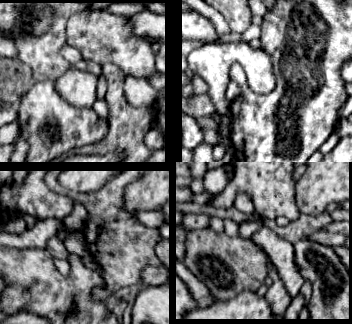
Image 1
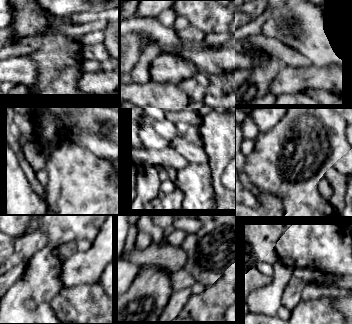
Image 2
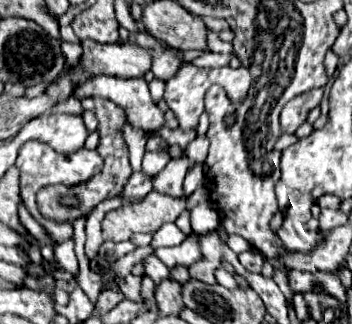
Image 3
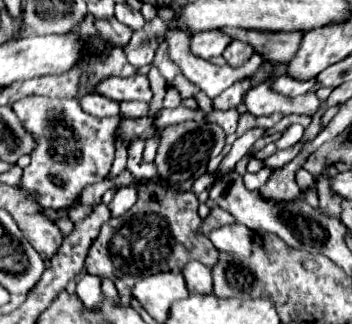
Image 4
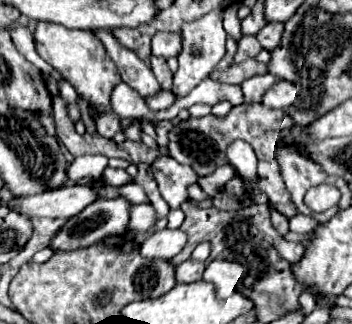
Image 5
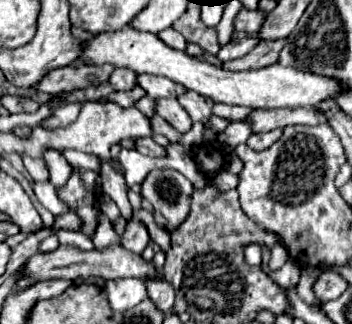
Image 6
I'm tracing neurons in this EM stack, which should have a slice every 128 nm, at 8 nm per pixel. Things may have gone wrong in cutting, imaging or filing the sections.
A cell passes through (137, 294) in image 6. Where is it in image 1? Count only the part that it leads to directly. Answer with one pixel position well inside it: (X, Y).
(246, 231)

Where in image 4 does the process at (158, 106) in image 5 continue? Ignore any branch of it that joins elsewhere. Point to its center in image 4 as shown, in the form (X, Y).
(229, 119)

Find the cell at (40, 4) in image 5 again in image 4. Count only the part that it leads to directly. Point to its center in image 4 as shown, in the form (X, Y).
(256, 7)

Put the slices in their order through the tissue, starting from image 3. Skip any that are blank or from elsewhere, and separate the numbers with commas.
3, 1, 2, 6, 4, 5

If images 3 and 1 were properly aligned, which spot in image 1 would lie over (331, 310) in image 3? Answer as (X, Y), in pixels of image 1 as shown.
(337, 292)

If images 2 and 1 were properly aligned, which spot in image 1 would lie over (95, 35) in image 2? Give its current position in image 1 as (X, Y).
(264, 18)

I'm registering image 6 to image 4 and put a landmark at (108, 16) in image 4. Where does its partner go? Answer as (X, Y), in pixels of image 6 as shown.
(252, 57)

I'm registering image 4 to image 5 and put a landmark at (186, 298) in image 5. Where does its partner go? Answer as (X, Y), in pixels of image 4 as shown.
(199, 306)

